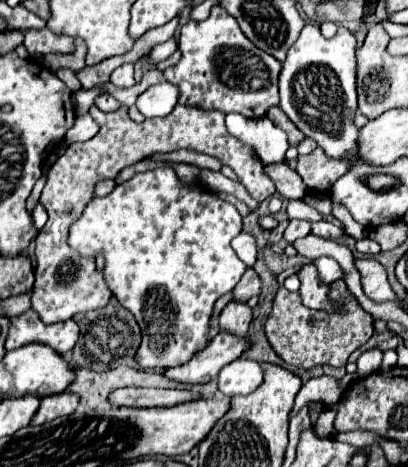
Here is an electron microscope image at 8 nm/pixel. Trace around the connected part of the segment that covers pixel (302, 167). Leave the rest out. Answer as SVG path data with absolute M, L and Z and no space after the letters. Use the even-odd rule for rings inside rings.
M317 147L309 155L299 155L297 157L297 167L295 171L301 175L303 183L307 185L307 191L311 193L327 193L333 183L347 173L355 165L355 159L345 157L345 159L331 159L325 157L323 149Z

